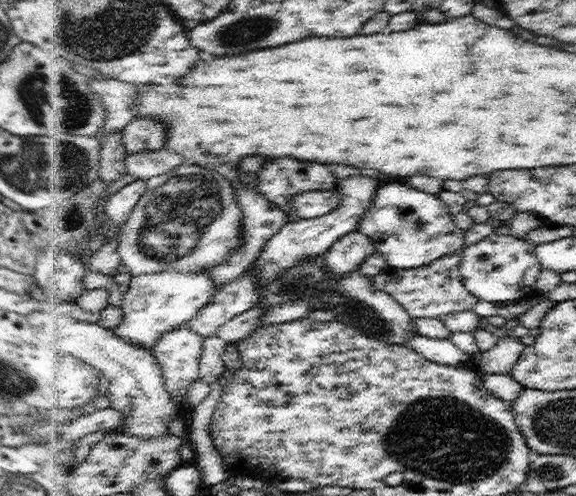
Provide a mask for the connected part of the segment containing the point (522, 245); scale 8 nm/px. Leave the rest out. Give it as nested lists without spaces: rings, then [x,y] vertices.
[[[496,232],[478,242],[478,245],[468,246],[461,265],[461,274],[466,287],[476,294],[482,302],[516,301],[536,293],[535,284],[541,273],[541,265],[534,253],[536,246],[512,233],[497,235]]]

